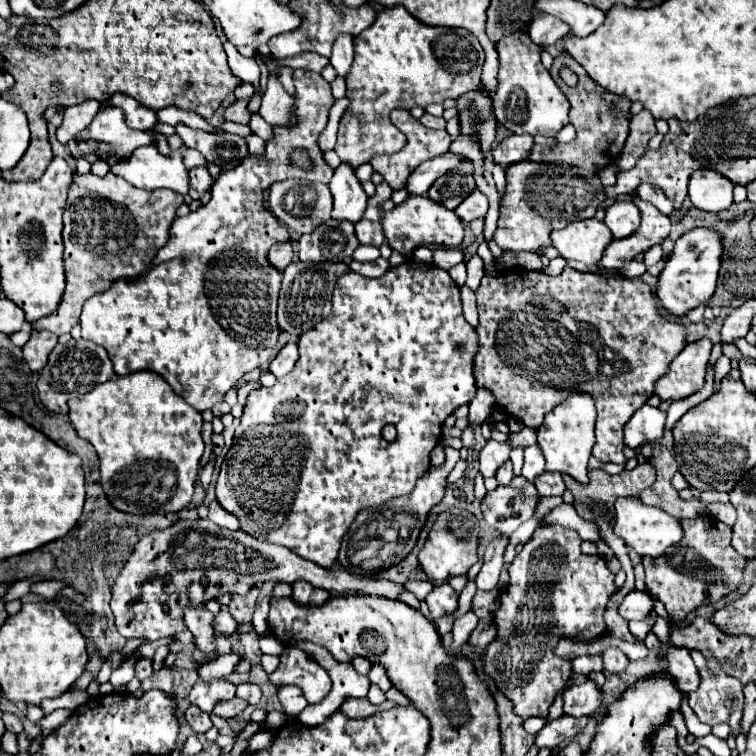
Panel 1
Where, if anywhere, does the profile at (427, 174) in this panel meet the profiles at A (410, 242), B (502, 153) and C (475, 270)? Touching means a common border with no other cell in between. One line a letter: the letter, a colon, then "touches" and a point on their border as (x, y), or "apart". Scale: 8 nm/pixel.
A: touches (418, 195)
B: apart
C: apart

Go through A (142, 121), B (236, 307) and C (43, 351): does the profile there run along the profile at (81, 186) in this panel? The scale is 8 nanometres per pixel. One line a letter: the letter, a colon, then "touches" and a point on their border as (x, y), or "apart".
A: apart
B: touches (109, 288)
C: touches (46, 330)

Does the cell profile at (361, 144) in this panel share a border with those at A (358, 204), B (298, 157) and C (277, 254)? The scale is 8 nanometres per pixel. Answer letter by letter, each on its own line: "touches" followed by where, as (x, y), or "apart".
A: touches (349, 164)
B: apart
C: apart

